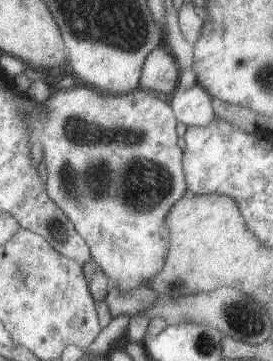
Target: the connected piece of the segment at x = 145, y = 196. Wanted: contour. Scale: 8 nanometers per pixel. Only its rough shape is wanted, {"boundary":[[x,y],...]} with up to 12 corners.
{"boundary":[[152,90],[18,94],[48,197],[122,293],[188,194]]}

